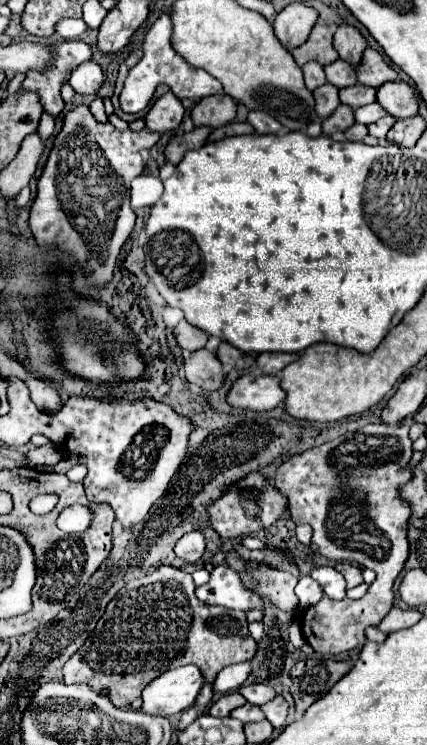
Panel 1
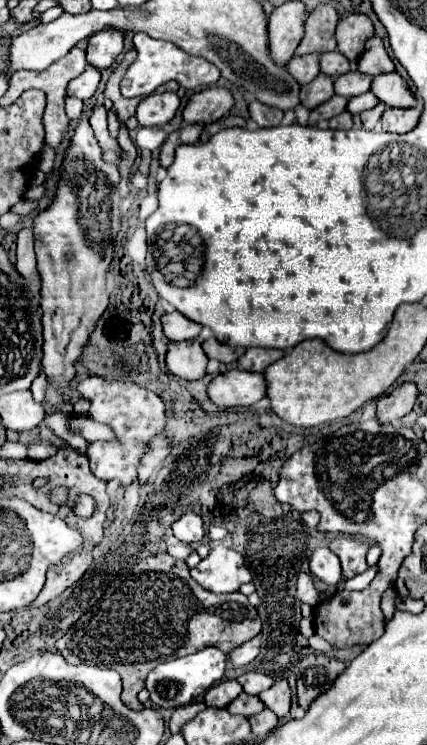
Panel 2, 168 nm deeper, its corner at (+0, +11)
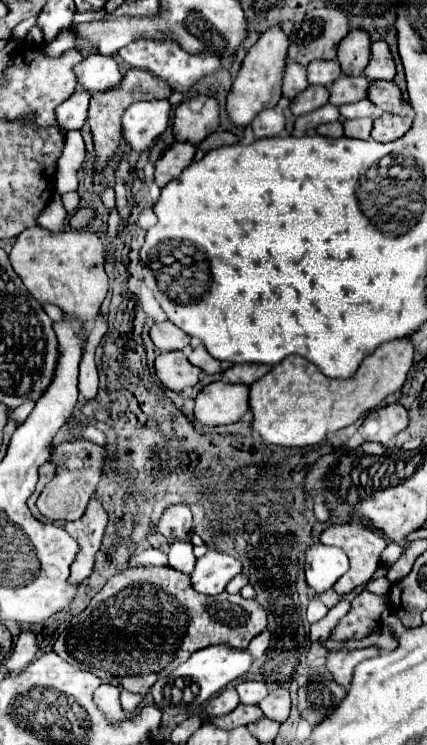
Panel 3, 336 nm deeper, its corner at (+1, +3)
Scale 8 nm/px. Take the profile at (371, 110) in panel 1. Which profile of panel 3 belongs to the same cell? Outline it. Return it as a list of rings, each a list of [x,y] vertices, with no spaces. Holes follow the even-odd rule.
[[[361,100],[355,104],[343,104],[339,110],[341,110],[343,118],[363,118],[363,116],[375,114],[375,106],[371,100]]]

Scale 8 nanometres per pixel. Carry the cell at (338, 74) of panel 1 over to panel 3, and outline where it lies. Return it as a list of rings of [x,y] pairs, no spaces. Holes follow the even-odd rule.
[[[315,60],[307,66],[307,76],[309,76],[309,84],[321,84],[325,88],[329,88],[339,76],[341,76],[341,66],[337,60],[327,62],[327,60]]]

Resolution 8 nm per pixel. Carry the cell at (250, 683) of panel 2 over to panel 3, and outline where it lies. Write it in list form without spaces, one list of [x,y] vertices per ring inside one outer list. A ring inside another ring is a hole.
[[[255,680],[239,682],[235,690],[237,690],[243,704],[259,704],[269,694],[265,682],[255,682]]]

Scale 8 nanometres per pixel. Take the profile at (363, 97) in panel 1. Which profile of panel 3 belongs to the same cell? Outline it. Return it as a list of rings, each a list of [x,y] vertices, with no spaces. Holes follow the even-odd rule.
[[[339,76],[339,80],[335,80],[335,84],[329,88],[331,98],[329,102],[335,106],[343,106],[349,102],[359,102],[367,98],[367,88],[369,88],[369,80],[365,76]]]

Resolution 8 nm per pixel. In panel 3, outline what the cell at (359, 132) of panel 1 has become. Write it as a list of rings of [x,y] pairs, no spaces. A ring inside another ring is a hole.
[[[333,122],[333,124],[325,124],[317,128],[317,134],[329,136],[329,138],[341,138],[343,136],[343,124],[341,122]]]

